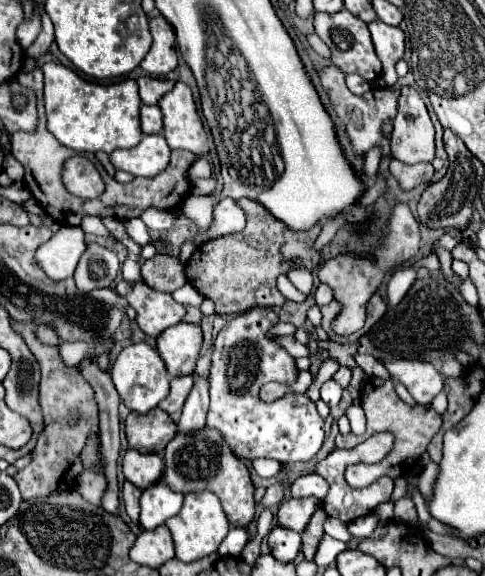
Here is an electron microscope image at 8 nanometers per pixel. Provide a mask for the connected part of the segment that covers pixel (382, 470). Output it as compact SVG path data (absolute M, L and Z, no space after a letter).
M368 378L362 384L360 390L362 396L362 408L366 410L366 420L368 420L368 428L362 436L354 436L354 434L338 434L336 436L336 448L354 448L360 442L368 440L370 436L378 434L378 432L390 432L394 436L394 448L390 450L390 454L372 466L348 466L346 470L346 482L352 488L364 488L372 482L376 482L382 476L390 476L390 478L400 478L404 474L408 474L412 470L412 464L416 464L420 460L420 456L426 452L426 446L430 444L430 440L434 438L434 434L440 430L442 426L442 418L428 406L408 406L406 402L402 402L398 398L398 394L394 392L394 386L390 380L382 380L382 378Z

